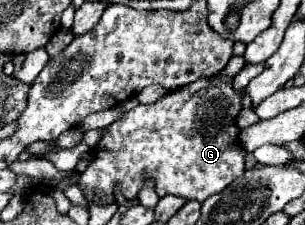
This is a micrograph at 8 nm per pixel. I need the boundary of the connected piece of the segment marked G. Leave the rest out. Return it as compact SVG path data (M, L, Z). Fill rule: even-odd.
M218 74L218 76L214 76L214 78L200 78L200 80L192 82L192 84L186 84L186 86L182 86L182 88L176 88L176 90L164 94L164 96L158 98L154 104L138 104L134 110L126 112L122 118L118 118L116 122L112 122L112 124L106 126L106 128L102 128L102 138L100 138L98 144L92 148L92 162L90 162L90 166L80 174L80 184L78 184L78 186L92 190L92 192L96 194L96 202L94 202L94 204L100 204L100 206L114 204L114 202L116 202L116 196L114 196L116 190L120 190L126 198L136 198L146 180L154 180L154 188L156 188L156 194L158 194L158 196L174 194L174 196L186 198L186 200L200 200L200 202L204 202L208 196L212 196L212 194L224 190L232 180L236 180L238 176L242 176L244 170L246 170L246 168L244 168L244 156L246 156L246 152L244 152L244 148L240 148L240 128L236 126L236 120L238 120L238 116L240 116L240 112L242 112L242 98L246 96L246 90L234 90L234 88L232 88L232 80L234 80L232 76L224 76L224 74Z

